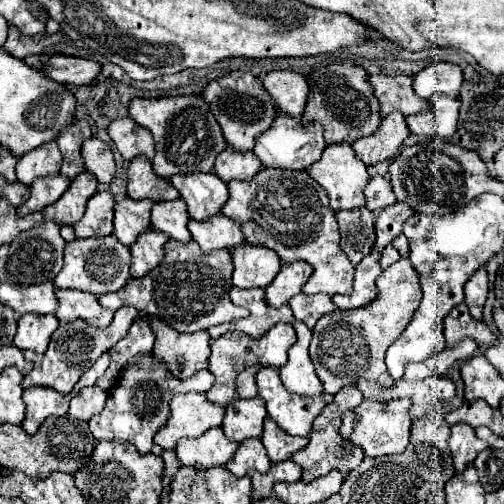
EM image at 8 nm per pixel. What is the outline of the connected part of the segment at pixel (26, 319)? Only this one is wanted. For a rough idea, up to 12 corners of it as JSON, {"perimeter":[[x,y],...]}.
{"perimeter":[[54,314],[18,318],[14,346],[44,354],[58,328]]}

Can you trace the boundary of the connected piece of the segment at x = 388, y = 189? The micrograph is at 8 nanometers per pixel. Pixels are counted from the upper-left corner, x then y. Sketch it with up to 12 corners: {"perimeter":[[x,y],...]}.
{"perimeter":[[386,176],[364,186],[366,206],[374,214],[396,202]]}

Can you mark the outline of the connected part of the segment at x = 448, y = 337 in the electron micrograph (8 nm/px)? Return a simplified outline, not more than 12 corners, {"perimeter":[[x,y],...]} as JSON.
{"perimeter":[[458,304],[442,320],[446,348],[462,338],[476,342],[496,340],[482,320],[468,314],[466,304]]}

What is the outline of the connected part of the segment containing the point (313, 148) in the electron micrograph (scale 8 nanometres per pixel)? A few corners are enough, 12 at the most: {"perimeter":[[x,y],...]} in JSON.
{"perimeter":[[276,114],[256,138],[266,168],[308,170],[326,148],[322,126]]}

